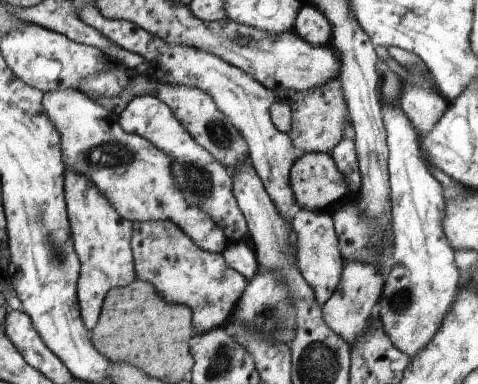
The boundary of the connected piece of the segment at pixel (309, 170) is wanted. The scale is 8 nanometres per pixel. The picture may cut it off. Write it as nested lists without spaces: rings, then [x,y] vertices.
[[[304,153],[292,166],[291,184],[300,209],[324,211],[346,195],[348,183],[327,153]]]

